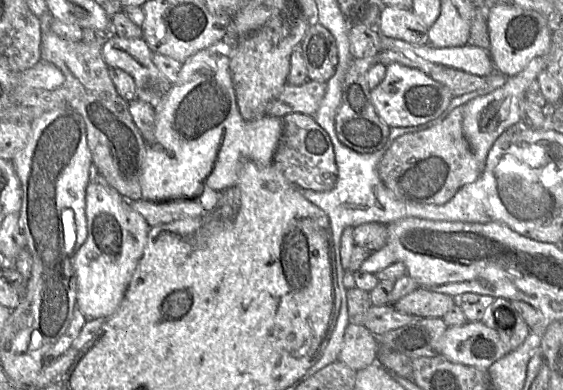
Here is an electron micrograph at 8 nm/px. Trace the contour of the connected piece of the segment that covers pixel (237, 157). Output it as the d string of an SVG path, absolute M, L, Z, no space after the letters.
M215 47L200 50L195 55L188 58L185 62L181 63L177 82L173 84L166 98L154 108L154 111L154 134L151 140L144 140L144 158L140 176L142 199L148 201L195 198L202 195L206 190L223 191L232 187L237 182L238 164L242 159L250 159L266 166L273 163L273 156L277 149L283 129L283 122L280 117L265 115L256 121L246 121L243 119L237 106L236 94L229 69L229 56L225 54L224 50L217 49Z

